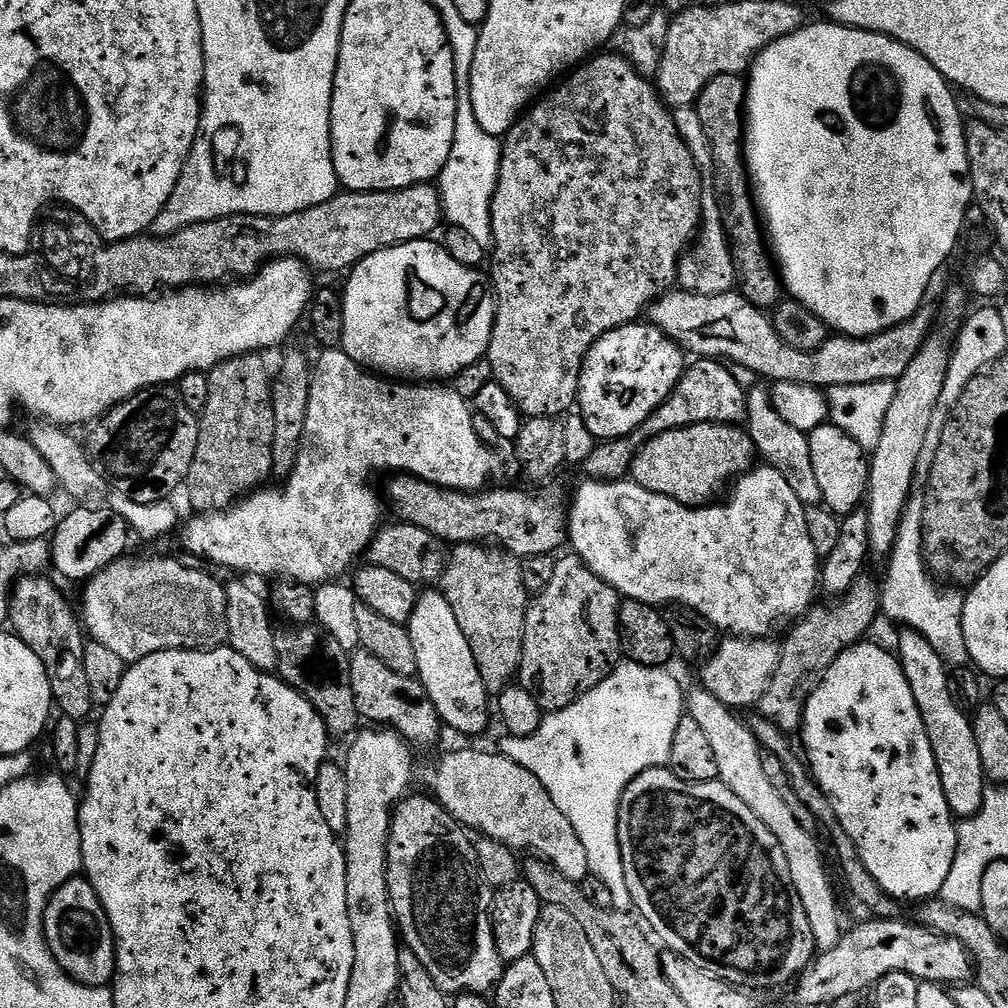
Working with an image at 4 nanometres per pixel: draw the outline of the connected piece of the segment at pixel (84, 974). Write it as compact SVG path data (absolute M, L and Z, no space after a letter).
M87 878L68 880L53 892L44 915L44 937L48 949L54 954L54 958L60 963L66 975L73 976L79 984L84 984L88 988L104 990L111 985L116 975L116 939L112 937L112 927L106 910Z

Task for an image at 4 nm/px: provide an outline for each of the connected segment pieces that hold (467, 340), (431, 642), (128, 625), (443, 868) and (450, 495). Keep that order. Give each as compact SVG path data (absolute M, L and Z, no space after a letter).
M431 239L412 240L408 244L399 244L393 248L383 248L370 254L361 264L351 269L348 285L342 288L344 297L344 338L342 351L361 368L379 374L384 378L399 378L404 382L444 382L456 376L462 366L470 366L470 362L478 362L488 355L490 338L496 321L496 294L487 275L475 268L462 266L462 262L454 262L450 254L439 243L431 244Z
M421 591L406 627L418 657L416 676L426 694L430 694L430 702L434 702L441 721L464 736L486 731L490 695L482 684L470 642L466 642L466 634L462 634L462 626L458 626L458 618L454 618L454 610L450 610L450 602L446 602L443 591Z
M144 556L141 560L128 560L129 558L121 558L114 561L109 568L104 568L99 574L92 577L83 585L84 588L84 612L82 608L82 624L86 629L87 635L93 641L102 646L106 646L110 650L114 650L114 654L118 654L118 658L122 658L125 665L131 666L136 661L146 658L155 652L165 652L166 650L178 650L179 648L194 648L197 650L207 650L210 648L218 648L229 643L227 632L227 594L225 585L216 581L214 577L207 576L200 568L191 568L188 564L183 564L180 560L171 560L168 556Z
M415 794L405 796L393 811L392 825L388 835L388 897L392 899L392 914L399 931L402 933L403 943L418 956L418 961L422 962L441 991L447 994L488 994L499 984L500 975L504 972L506 965L500 959L496 943L494 942L494 934L492 933L492 898L494 892L482 878L480 867L478 866L478 858L476 857L476 845L473 837L470 838L467 835L471 836L466 831L464 825L460 821L455 820L440 805L439 800L428 794L425 794L425 796L415 796Z
M396 474L391 479L388 484L388 496L392 499L393 506L400 511L399 519L405 524L422 526L430 534L437 536L441 542L447 542L452 546L495 542L504 551L517 558L551 556L559 553L561 551L559 548L563 544L565 547L568 512L566 496L564 500L560 492L544 492L541 496L535 496L532 492L519 492L516 488L492 487L477 492L460 492L457 488L439 488L436 484L407 474Z

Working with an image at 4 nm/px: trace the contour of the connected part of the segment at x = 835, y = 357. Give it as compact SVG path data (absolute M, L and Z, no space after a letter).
M669 290L648 305L646 316L653 326L666 333L671 340L684 349L685 353L692 355L693 352L693 357L711 358L727 362L729 365L746 366L746 370L755 372L757 377L763 379L765 376L768 382L798 382L821 390L838 386L862 386L863 383L883 380L899 380L902 374L906 374L910 362L914 362L914 356L922 350L922 346L933 331L932 312L928 306L924 306L906 322L885 332L879 332L873 336L832 334L829 335L825 344L818 346L818 350L794 350L790 342L782 340L778 330L772 324L769 313L765 309L755 308L736 290L713 296L683 290Z

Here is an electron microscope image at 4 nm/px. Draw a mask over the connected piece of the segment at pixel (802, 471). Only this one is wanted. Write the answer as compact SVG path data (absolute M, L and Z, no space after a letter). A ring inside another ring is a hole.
M767 387L750 388L747 389L747 393L746 431L754 442L759 459L767 467L778 470L778 474L782 474L782 478L786 478L788 485L794 489L794 494L798 494L798 498L805 506L819 505L822 501L822 490L819 488L818 478L814 474L814 465L810 463L808 433L794 430L794 426L790 426L790 422L786 422L786 418L782 418L782 414L778 414L778 410L774 410L772 393Z

